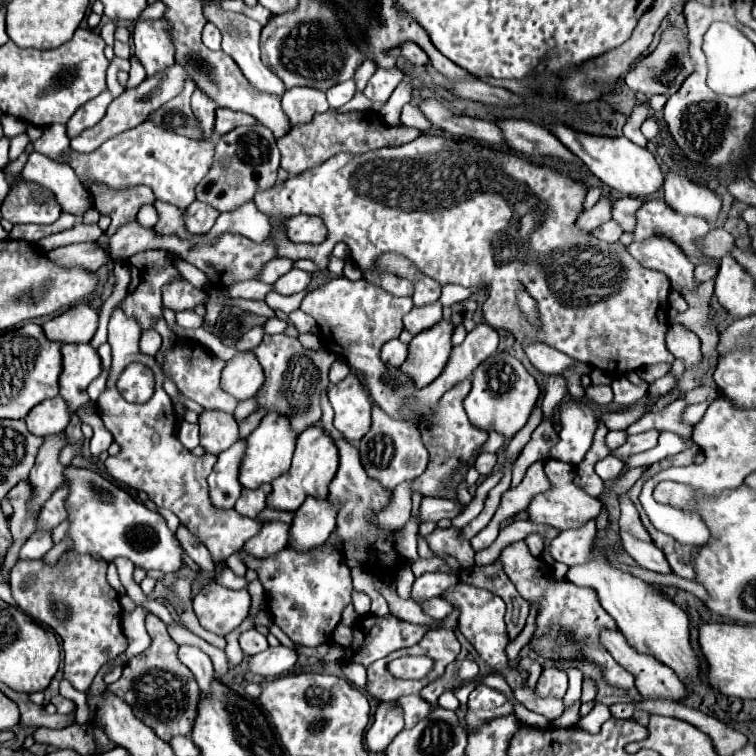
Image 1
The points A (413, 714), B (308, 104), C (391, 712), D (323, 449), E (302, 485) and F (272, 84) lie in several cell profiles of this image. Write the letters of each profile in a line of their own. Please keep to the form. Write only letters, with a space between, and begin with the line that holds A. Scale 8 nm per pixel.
A
B
C
D E
F

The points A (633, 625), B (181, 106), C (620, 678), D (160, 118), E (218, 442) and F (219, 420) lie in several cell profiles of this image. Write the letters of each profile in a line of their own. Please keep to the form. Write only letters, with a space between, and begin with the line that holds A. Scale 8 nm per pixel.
A
B D
C
E F

